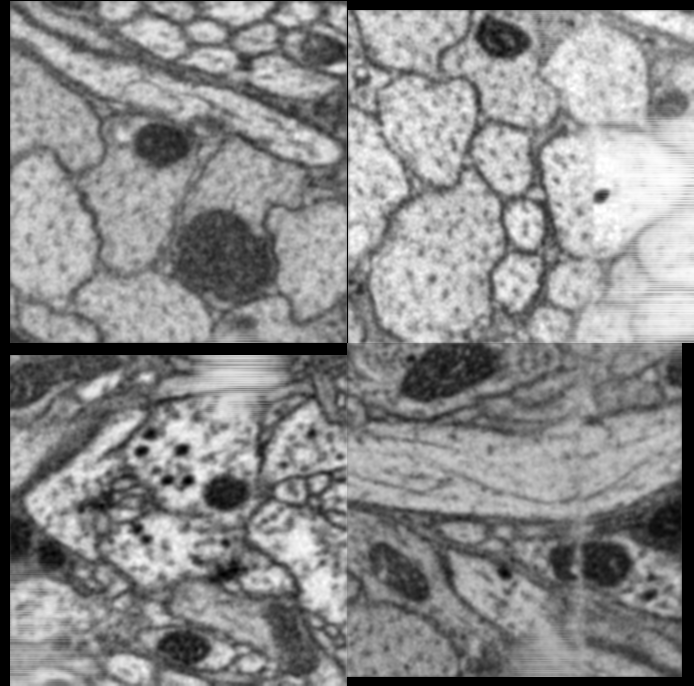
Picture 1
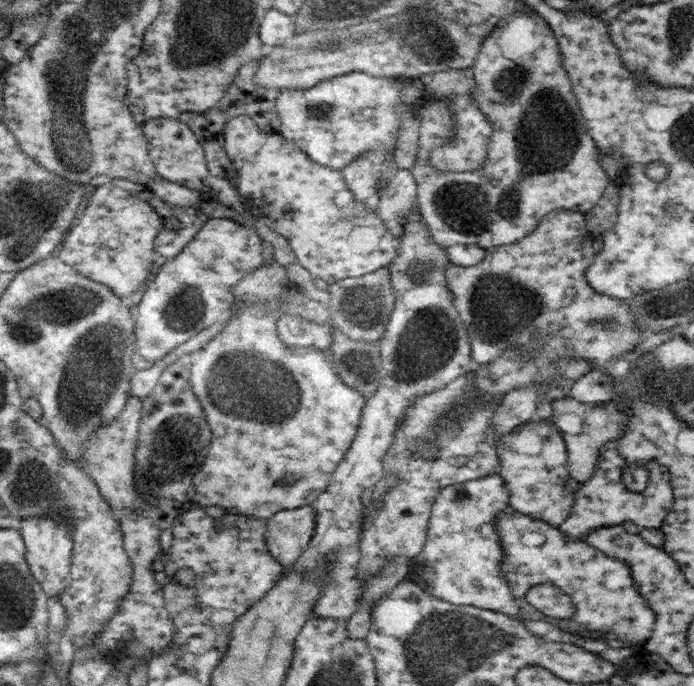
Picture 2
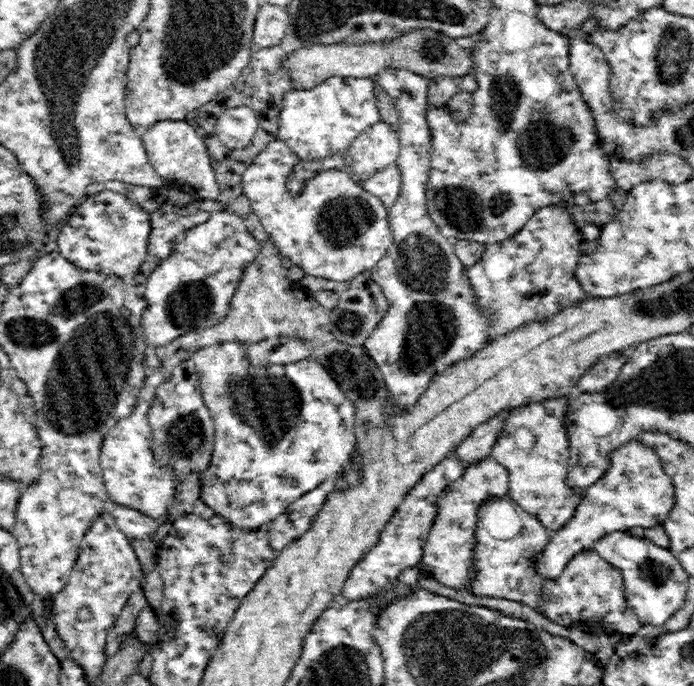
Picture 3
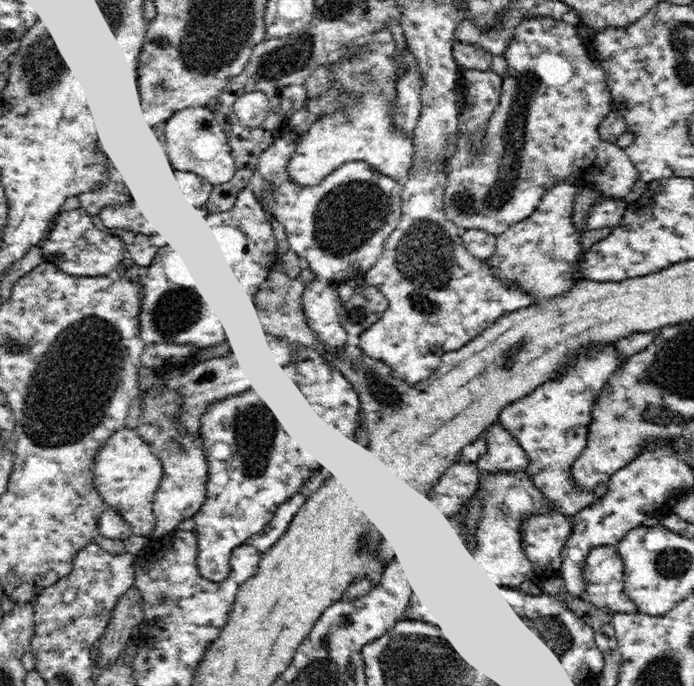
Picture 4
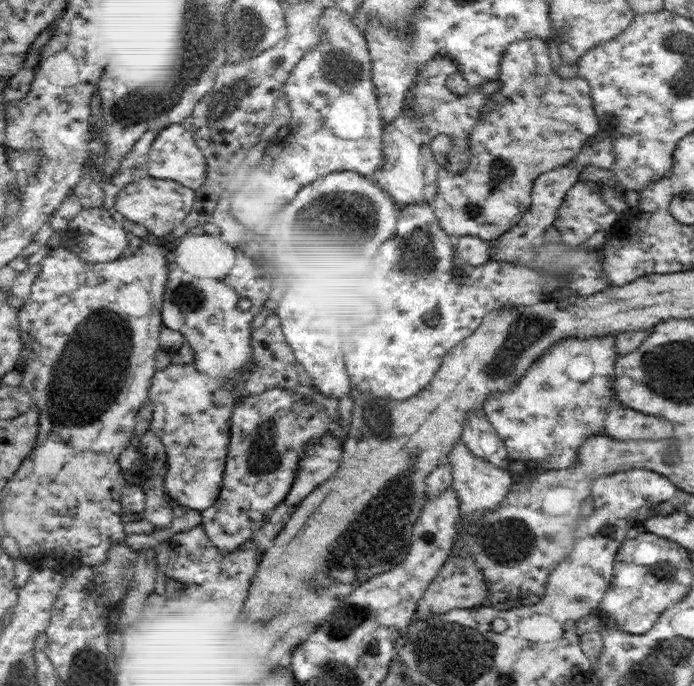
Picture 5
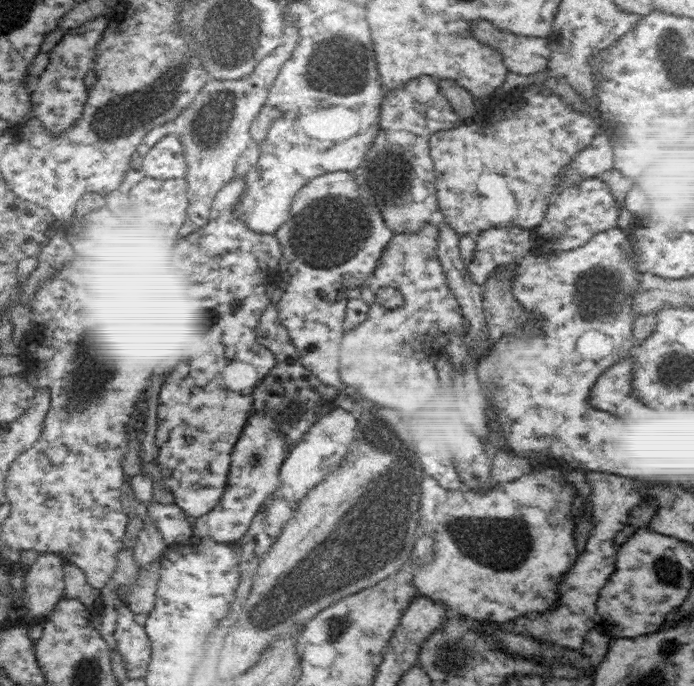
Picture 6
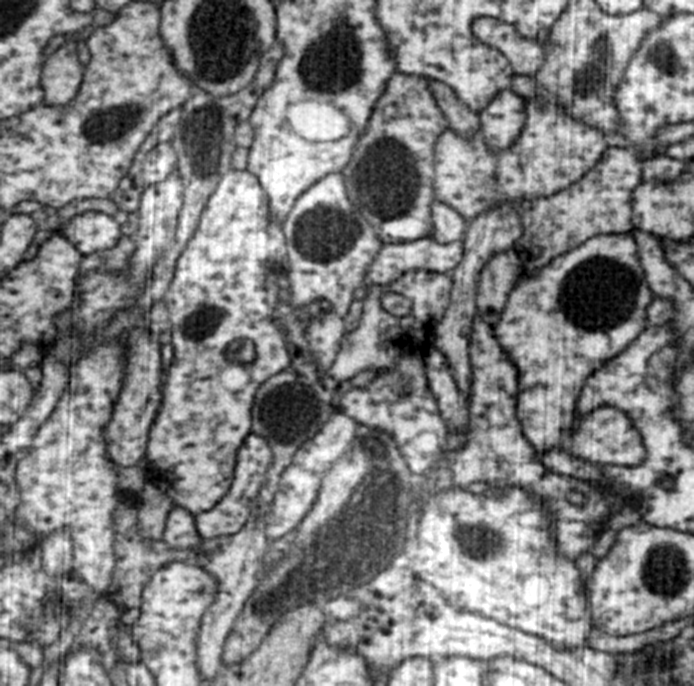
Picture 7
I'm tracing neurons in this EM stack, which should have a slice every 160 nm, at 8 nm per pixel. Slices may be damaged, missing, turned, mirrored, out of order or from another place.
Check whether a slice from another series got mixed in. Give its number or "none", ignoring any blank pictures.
1

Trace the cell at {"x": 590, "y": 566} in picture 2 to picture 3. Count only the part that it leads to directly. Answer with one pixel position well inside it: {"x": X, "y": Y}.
{"x": 589, "y": 596}

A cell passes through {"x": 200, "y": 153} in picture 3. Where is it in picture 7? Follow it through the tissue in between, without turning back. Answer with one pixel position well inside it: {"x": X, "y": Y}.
{"x": 159, "y": 164}

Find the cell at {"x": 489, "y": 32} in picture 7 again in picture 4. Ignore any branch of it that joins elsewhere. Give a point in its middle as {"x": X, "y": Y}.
{"x": 546, "y": 129}

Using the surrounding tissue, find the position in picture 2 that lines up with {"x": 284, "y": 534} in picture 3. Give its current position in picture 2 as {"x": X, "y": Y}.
{"x": 284, "y": 534}

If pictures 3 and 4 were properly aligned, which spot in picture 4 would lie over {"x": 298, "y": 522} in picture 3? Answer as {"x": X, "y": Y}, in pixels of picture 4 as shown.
{"x": 286, "y": 531}

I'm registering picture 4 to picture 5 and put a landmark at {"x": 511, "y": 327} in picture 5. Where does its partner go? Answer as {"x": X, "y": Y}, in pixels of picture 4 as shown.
{"x": 522, "y": 319}

